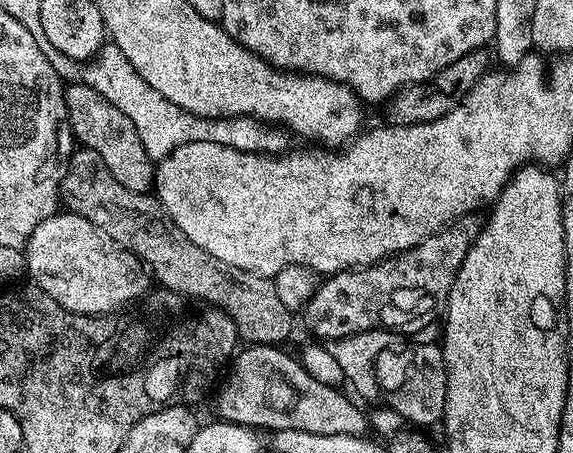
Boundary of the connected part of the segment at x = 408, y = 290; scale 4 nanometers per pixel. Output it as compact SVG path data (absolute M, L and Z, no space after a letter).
M478 214L464 215L449 227L429 236L413 249L400 251L371 267L337 271L326 276L303 308L301 318L319 341L344 339L362 331L400 331L411 335L427 327L447 306L453 281L484 225Z

